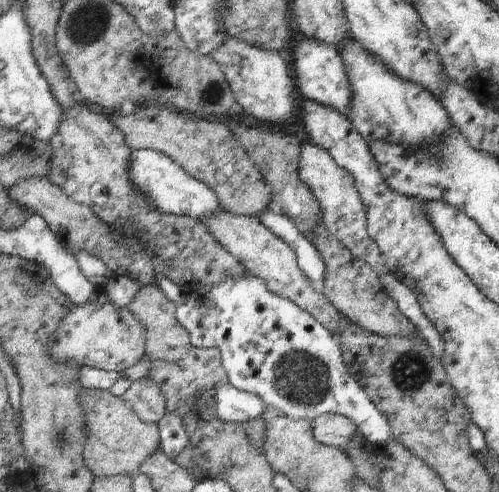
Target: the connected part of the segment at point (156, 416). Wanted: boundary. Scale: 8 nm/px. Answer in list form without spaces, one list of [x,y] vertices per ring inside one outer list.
[[[147,378],[132,381],[131,387],[122,398],[136,416],[148,424],[158,424],[166,414],[166,399],[161,388]]]

